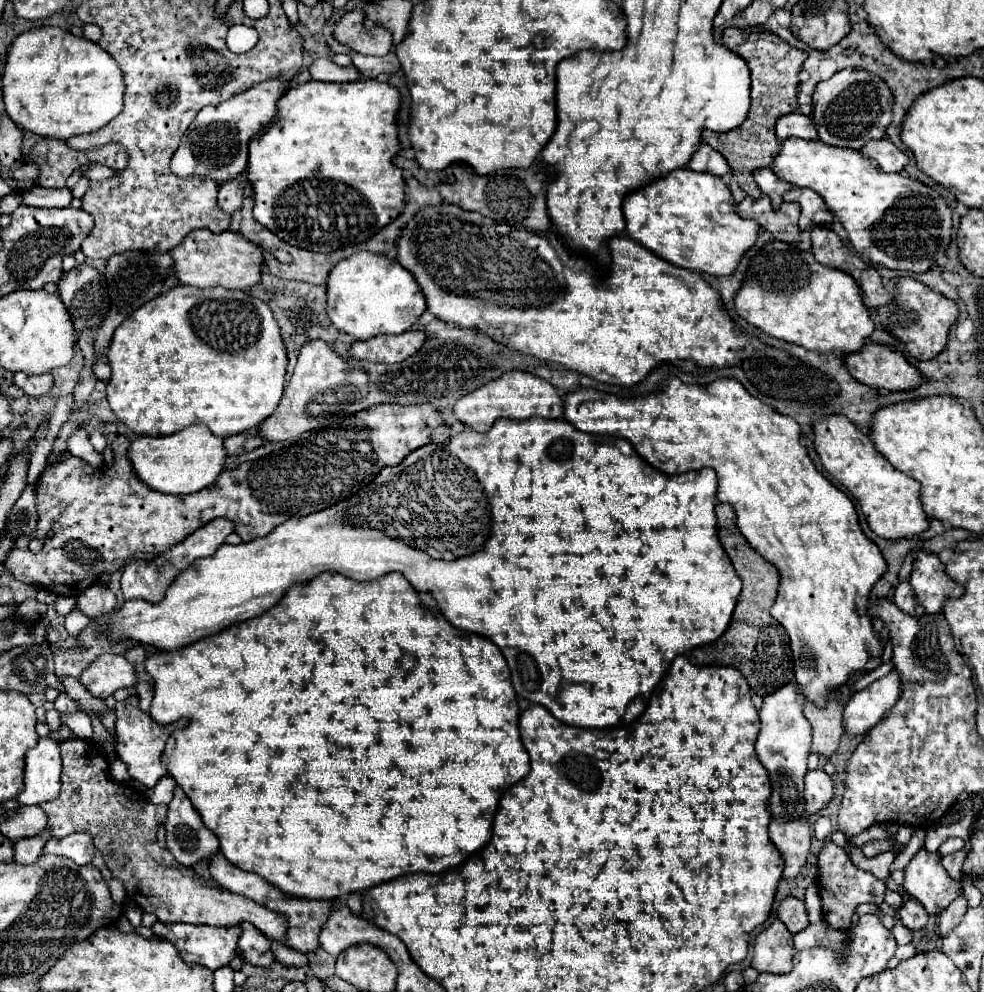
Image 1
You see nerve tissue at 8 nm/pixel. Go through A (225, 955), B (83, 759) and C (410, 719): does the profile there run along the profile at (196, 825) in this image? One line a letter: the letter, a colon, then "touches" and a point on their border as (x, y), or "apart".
A: apart
B: touches (176, 860)
C: touches (199, 815)

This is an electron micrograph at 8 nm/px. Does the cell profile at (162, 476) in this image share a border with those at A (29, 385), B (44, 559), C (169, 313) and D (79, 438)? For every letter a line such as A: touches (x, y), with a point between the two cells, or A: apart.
A: apart
B: touches (160, 490)
C: touches (184, 428)
D: apart

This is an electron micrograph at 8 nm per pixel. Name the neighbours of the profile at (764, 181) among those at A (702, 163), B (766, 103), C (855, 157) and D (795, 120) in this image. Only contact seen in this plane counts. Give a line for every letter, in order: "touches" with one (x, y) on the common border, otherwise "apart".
A: apart
B: touches (755, 179)
C: touches (781, 178)
D: apart

